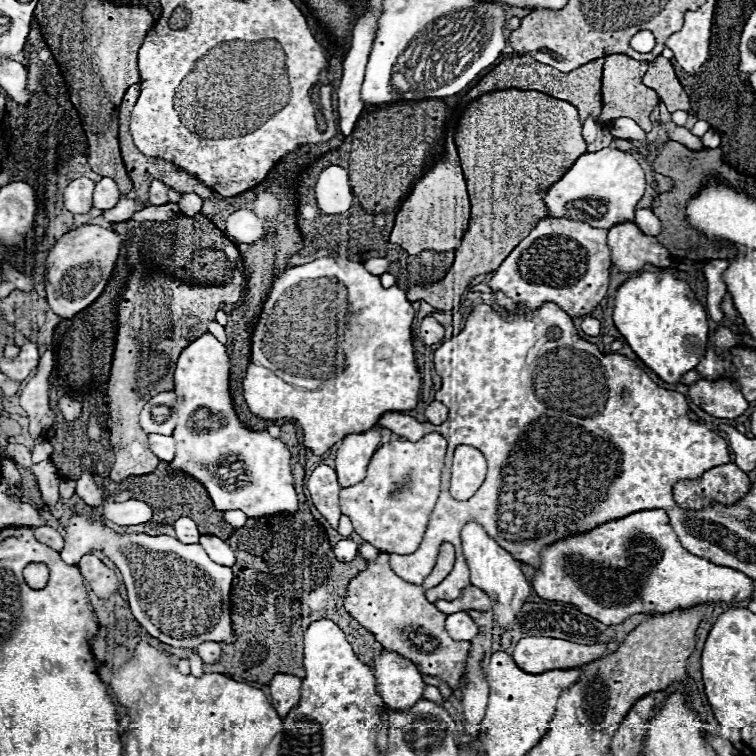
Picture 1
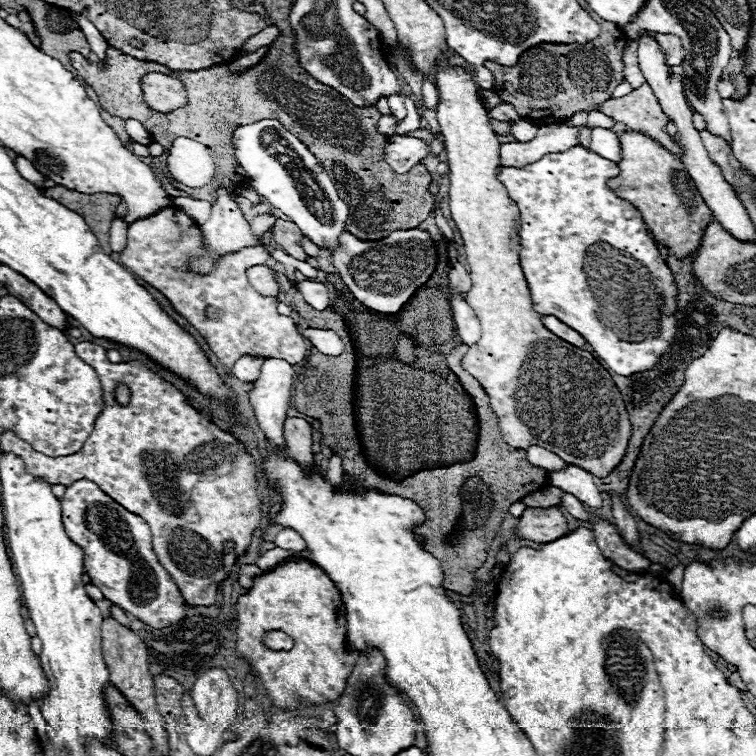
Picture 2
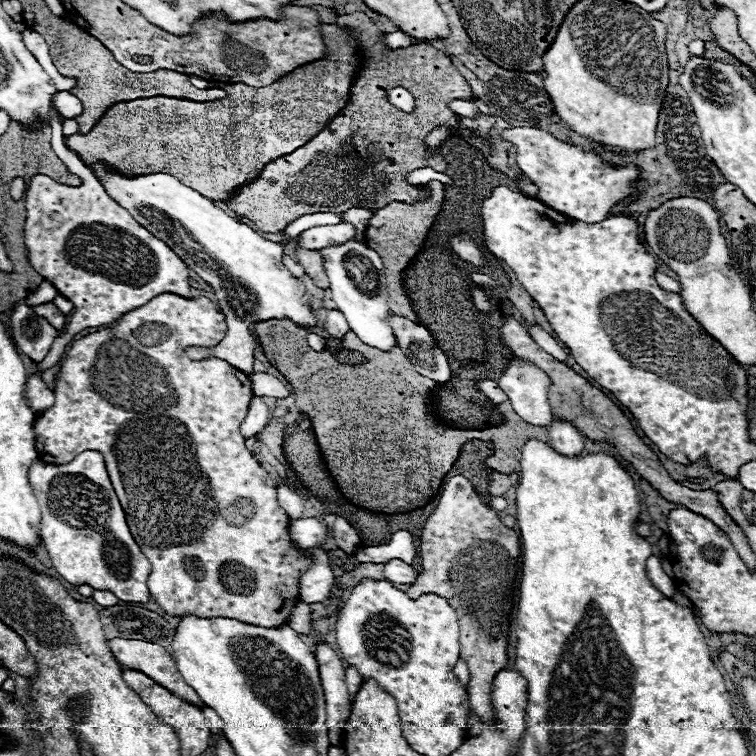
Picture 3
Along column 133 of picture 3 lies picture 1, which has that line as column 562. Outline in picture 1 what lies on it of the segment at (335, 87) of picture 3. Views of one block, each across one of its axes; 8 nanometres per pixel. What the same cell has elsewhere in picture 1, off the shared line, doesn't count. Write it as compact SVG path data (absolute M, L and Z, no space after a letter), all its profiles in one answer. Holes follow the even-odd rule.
M506 88L478 96L459 114L457 126L452 134L470 194L470 222L460 240L460 246L456 248L456 260L444 276L444 280L434 282L430 286L412 286L406 292L406 298L410 302L424 300L438 310L452 310L454 306L458 306L462 294L468 291L468 284L476 276L494 272L506 260L514 246L518 246L536 226L536 222L548 214L548 208L544 204L546 188L558 182L570 170L574 160L586 152L582 124L578 120L576 108L564 100L552 98L538 90Z

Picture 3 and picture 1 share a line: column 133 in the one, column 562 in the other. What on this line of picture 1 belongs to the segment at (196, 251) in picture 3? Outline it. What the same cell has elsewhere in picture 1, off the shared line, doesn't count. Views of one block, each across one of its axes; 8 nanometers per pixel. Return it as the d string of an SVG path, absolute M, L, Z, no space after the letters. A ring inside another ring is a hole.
M616 148L582 154L572 168L550 186L546 192L546 206L550 216L566 216L588 222L594 228L612 228L622 220L634 220L634 208L644 192L644 170L636 156Z

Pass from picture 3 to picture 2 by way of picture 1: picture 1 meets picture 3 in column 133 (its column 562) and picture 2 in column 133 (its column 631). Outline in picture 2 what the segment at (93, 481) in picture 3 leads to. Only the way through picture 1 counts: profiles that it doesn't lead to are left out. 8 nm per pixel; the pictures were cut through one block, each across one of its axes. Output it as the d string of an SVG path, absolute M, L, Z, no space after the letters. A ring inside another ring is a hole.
M92 480L70 484L60 502L64 530L84 550L84 572L102 590L106 600L136 620L152 624L152 628L166 628L168 624L176 624L176 620L184 620L186 602L170 574L158 562L150 542L150 528L140 516L116 504ZM128 556L134 556L134 562Z

